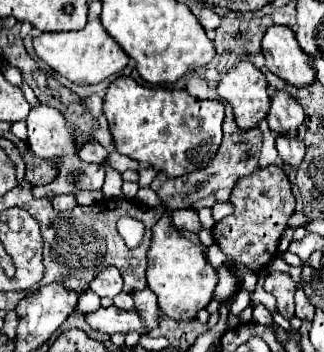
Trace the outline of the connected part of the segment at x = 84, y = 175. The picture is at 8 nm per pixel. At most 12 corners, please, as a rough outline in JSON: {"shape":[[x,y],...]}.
{"shape":[[40,104],[26,118],[28,146],[58,176],[36,186],[76,194],[102,188],[104,168],[80,160],[60,110]]}

